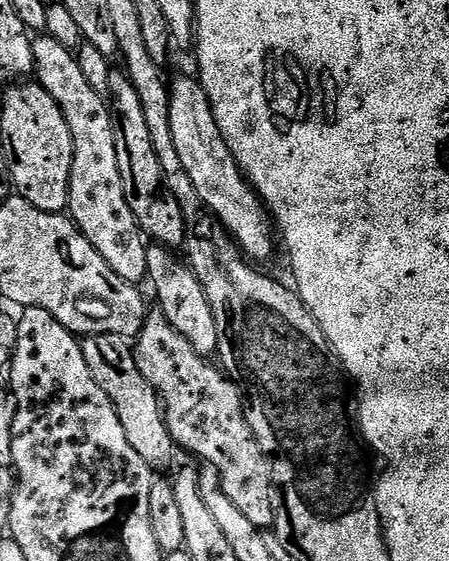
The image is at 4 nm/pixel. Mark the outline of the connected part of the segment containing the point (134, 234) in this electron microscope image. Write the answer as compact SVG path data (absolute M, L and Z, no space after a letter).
M36 36L33 55L34 76L38 84L53 95L73 135L73 167L67 200L69 216L117 276L130 285L146 282L149 245L125 199L125 183L121 183L121 167L117 167L115 123L108 102L97 95L93 87L89 87L85 74L81 72L78 56L72 50L61 47L57 39Z

